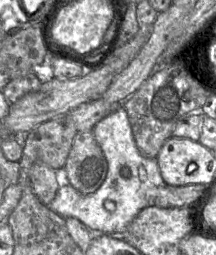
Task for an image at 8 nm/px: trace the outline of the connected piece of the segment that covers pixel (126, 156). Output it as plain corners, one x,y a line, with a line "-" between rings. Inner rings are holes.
123,105
96,123
92,133
108,164
104,182
94,193
88,195
81,194
70,184
60,186
48,207
64,218
79,219
91,231
99,230
104,234
122,235
138,213
148,207
148,200
155,196
159,187
164,187
166,183
161,176
157,157
147,158
140,153
133,137
127,111
-
122,166
130,168
129,178
120,175

